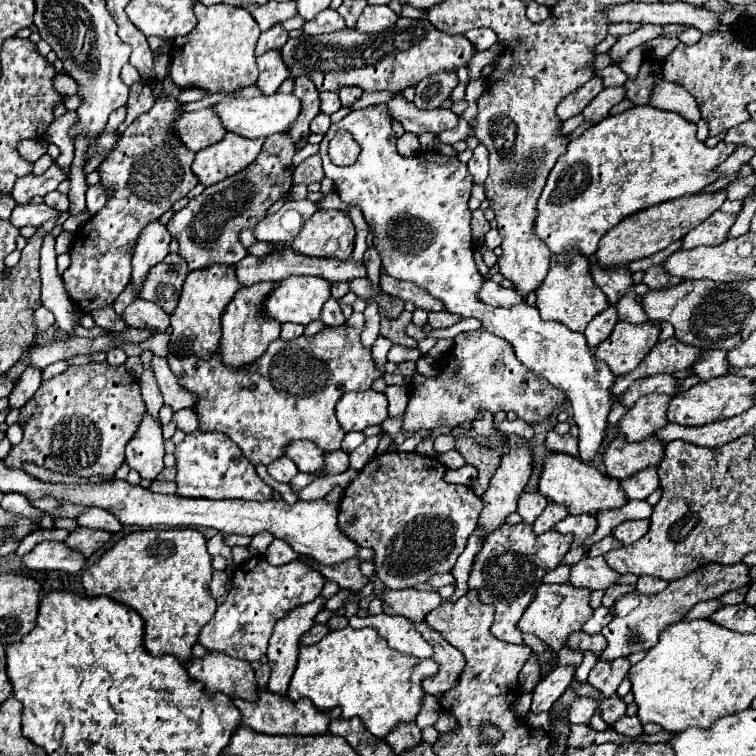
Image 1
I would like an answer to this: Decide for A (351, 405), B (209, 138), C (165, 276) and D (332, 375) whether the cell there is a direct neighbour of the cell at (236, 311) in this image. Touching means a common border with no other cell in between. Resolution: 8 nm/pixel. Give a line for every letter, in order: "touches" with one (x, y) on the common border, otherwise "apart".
A: apart
B: apart
C: apart
D: touches (245, 366)

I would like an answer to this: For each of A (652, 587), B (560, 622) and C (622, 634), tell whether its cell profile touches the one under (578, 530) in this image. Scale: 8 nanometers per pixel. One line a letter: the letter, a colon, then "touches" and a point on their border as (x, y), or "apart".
A: apart
B: apart
C: apart

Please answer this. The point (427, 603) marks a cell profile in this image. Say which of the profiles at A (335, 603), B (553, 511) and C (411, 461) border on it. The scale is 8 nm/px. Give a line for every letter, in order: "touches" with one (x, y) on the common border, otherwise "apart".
A: apart
B: apart
C: touches (401, 588)

